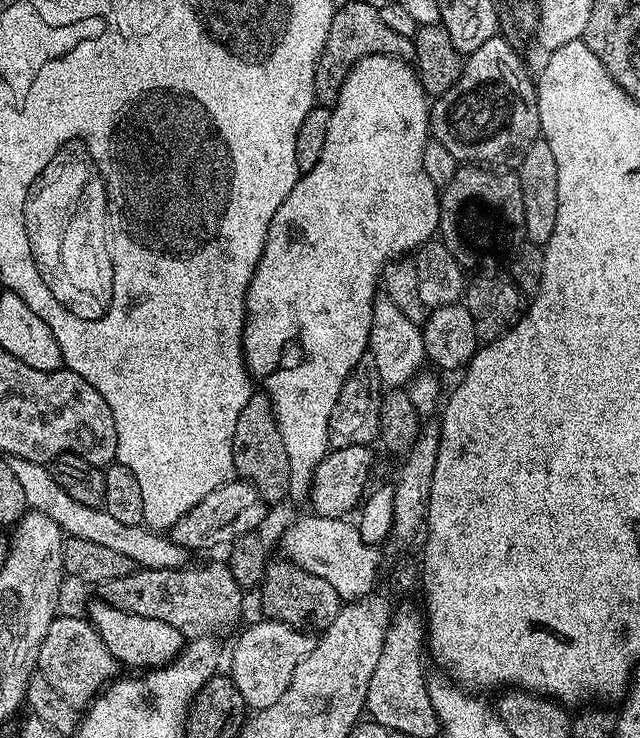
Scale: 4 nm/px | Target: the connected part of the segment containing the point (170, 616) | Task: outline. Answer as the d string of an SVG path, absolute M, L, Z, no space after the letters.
M227 563L194 564L166 570L133 570L126 574L126 578L114 578L99 585L99 599L118 610L142 614L142 618L158 618L162 622L170 622L170 626L174 626L174 630L186 638L212 636L223 628L230 627L239 618L245 593L238 586L236 576Z

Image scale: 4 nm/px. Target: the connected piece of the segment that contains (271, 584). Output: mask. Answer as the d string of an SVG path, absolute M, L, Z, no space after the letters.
M287 558L279 559L273 559L262 573L258 595L260 604L264 607L263 615L269 620L277 620L309 634L323 632L340 613L342 601L338 590L334 590L326 578L318 578L318 574L302 570Z

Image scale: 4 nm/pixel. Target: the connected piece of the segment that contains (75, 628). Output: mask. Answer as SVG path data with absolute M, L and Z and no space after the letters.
M57 615L46 630L40 647L39 675L44 676L58 690L63 700L74 709L84 710L104 691L106 685L117 675L116 655L106 646L96 627L88 619Z

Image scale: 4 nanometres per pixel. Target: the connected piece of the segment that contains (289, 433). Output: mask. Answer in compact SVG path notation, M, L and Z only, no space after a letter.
M398 56L362 58L348 72L348 77L342 82L342 90L335 104L331 105L330 126L326 126L326 146L322 146L322 158L318 158L318 162L314 162L314 170L303 173L297 180L294 190L286 194L286 202L278 206L268 227L264 253L248 284L248 311L244 318L244 361L248 367L248 375L268 395L272 403L278 430L286 446L286 458L290 462L292 479L288 481L288 491L293 497L295 495L300 498L307 497L314 470L318 462L322 462L322 458L330 450L328 435L330 414L334 410L334 402L338 402L338 394L342 394L342 386L346 378L368 352L372 307L378 299L378 285L381 283L384 267L397 258L404 258L415 253L421 244L425 244L427 240L437 235L440 227L440 192L437 185L432 184L430 178L426 176L426 170L422 170L422 150L429 139L430 104L426 99L424 87L420 85L420 78L416 75L415 67Z

